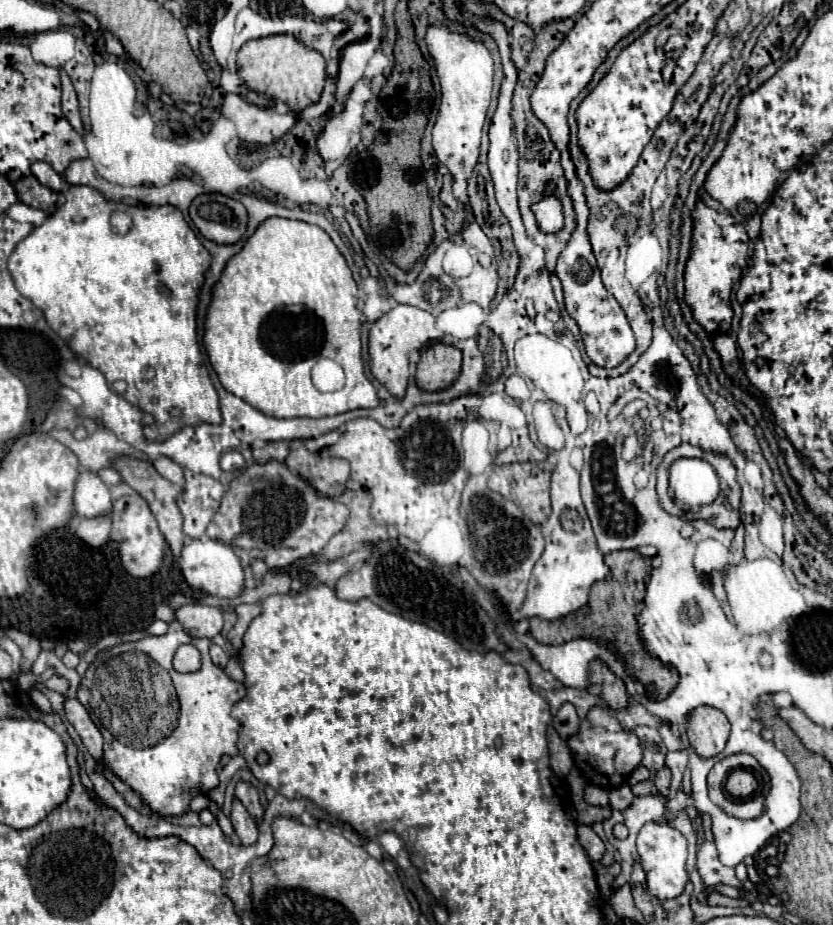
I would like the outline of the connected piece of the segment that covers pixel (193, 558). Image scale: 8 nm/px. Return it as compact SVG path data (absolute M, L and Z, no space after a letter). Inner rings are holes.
M203 537L203 539L191 539L183 545L181 557L177 557L177 567L185 581L193 589L201 589L215 597L237 597L243 589L243 567L239 563L239 557L233 553L233 549L221 541Z

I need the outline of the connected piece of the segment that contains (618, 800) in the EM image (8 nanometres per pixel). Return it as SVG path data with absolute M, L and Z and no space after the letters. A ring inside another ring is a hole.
M629 784L613 788L609 793L610 806L620 811L627 809L631 805L633 798L634 795Z

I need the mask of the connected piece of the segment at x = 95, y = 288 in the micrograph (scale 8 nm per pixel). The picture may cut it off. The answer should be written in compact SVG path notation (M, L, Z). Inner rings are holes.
M35 161L31 173L47 187L61 193L61 197L65 193L65 203L61 201L57 211L51 213L41 227L35 227L19 241L9 257L9 271L21 295L29 297L33 305L43 311L51 329L65 339L77 355L85 357L89 365L97 367L109 385L115 381L125 381L129 385L123 397L155 417L159 441L185 425L219 423L219 395L203 365L195 323L197 295L205 271L209 269L209 253L201 241L197 247L197 235L187 225L183 213L173 205L129 207L119 201L109 201L93 187L67 183L47 161ZM117 209L133 217L133 229L123 237L107 233L107 219ZM151 397L159 401L153 405ZM175 407L181 409L181 419L173 419L171 409Z

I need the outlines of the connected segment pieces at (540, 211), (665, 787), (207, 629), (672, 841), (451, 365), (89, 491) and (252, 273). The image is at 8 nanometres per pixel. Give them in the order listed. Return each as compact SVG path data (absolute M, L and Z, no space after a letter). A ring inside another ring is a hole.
M545 197L541 199L535 207L535 217L537 225L545 233L555 233L563 227L563 213L561 213L561 203L555 197Z
M663 767L661 771L657 771L655 785L657 785L657 791L659 791L663 797L669 795L669 781L671 781L671 771L669 771L669 767Z
M181 605L175 609L175 619L183 625L189 637L215 637L223 627L223 611L209 605Z
M647 823L637 835L637 851L641 867L649 881L649 891L658 899L667 900L679 896L687 882L689 875L685 871L687 861L687 839L667 823Z
M435 341L429 349L421 351L415 381L425 391L445 389L455 381L461 369L461 351L443 341Z
M81 471L75 483L75 513L79 517L97 517L113 507L107 485L93 471Z
M269 217L245 241L243 249L227 261L219 281L213 285L203 343L221 385L229 389L229 393L249 401L255 409L261 409L261 413L271 417L333 417L351 409L379 405L377 389L365 375L361 323L357 283L331 237L321 227L305 221ZM319 357L333 359L343 367L347 379L343 389L333 393L315 389L311 383L311 367Z

